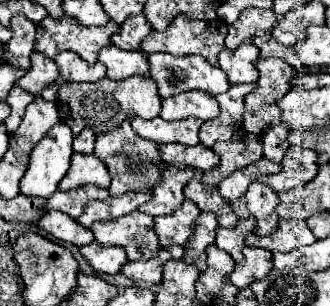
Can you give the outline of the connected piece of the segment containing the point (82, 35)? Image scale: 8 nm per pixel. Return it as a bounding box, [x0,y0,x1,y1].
[36,16,120,64]

